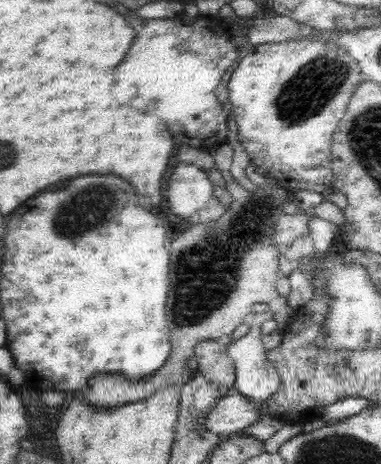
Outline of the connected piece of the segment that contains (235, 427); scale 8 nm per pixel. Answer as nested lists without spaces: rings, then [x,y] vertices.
[[[232,390],[228,393],[228,398],[222,396],[214,407],[209,409],[202,426],[225,438],[232,432],[248,428],[265,413],[266,409],[256,408],[256,405],[250,403],[245,396]]]

